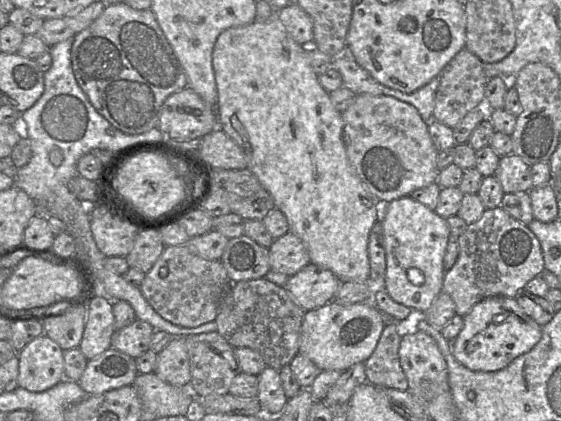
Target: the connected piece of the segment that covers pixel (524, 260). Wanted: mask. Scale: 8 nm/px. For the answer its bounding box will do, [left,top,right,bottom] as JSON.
[443,206,544,317]

